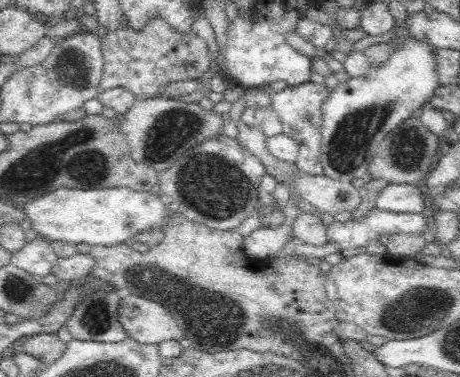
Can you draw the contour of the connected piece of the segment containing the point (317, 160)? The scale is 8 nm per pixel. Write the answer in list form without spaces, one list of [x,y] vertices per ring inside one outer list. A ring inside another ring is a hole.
[[[309,80],[296,86],[286,86],[272,96],[271,106],[280,119],[282,133],[291,137],[298,146],[298,157],[294,165],[308,175],[324,175],[320,149],[323,137],[321,114],[323,102],[328,98],[329,94],[330,90],[324,83],[321,84]]]

